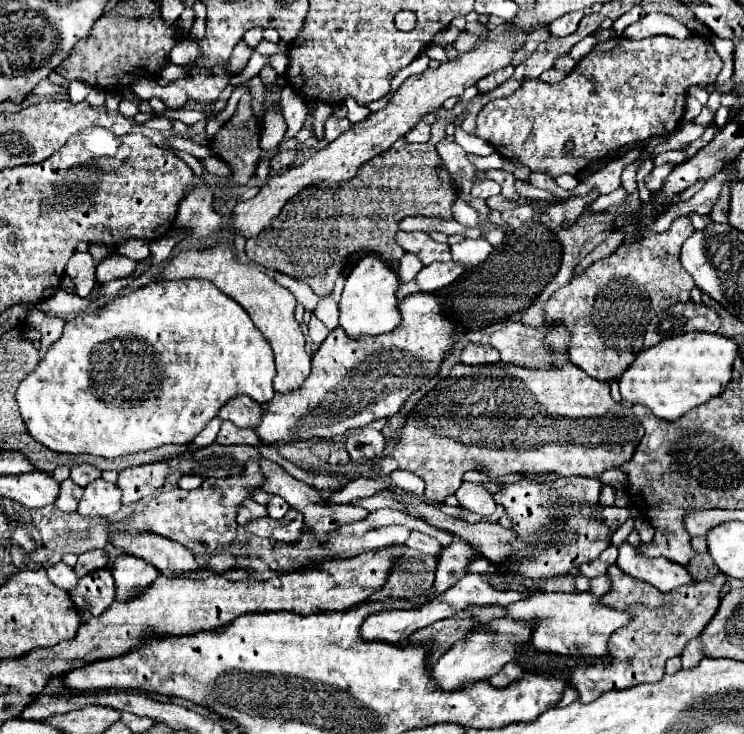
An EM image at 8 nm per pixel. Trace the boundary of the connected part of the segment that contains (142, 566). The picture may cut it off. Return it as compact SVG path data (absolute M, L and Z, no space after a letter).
M120 554L114 560L112 576L118 588L116 600L128 600L134 598L134 594L140 594L146 586L150 586L158 578L158 570L138 556Z

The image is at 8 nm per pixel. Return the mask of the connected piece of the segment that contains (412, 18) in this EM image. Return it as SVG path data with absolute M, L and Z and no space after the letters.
M403 10L395 16L395 25L401 31L410 31L416 26L416 15L412 11Z

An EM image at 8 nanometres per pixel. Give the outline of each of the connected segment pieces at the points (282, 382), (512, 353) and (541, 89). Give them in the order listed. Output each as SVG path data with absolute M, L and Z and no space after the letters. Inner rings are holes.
M220 242L218 246L210 250L186 250L180 252L166 270L158 276L158 280L180 280L180 278L206 278L214 282L224 294L234 298L254 320L254 326L266 336L276 362L276 378L274 378L274 390L276 392L288 392L298 388L310 374L310 354L304 350L304 334L296 320L296 298L290 296L286 288L276 286L276 282L266 276L258 274L256 270L250 270L246 264L238 264L234 254L228 248L228 242Z
M508 322L488 336L488 344L500 352L502 362L520 366L548 366L552 356L540 346L542 330L526 328L520 322Z
M692 34L688 40L670 36L652 36L644 40L608 40L598 42L594 50L582 58L576 68L558 84L546 84L538 78L526 80L512 96L488 102L476 120L476 136L488 140L502 156L522 160L532 172L546 172L552 178L560 174L578 174L592 160L640 142L652 136L668 136L684 116L686 88L701 82L714 84L722 68L710 40ZM574 140L572 152L566 152L566 142Z

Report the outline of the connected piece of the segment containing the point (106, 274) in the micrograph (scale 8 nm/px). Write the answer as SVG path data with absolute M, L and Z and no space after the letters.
M114 254L114 258L106 258L106 262L100 262L96 266L96 280L98 282L110 282L116 278L128 278L136 268L136 262L122 256Z

